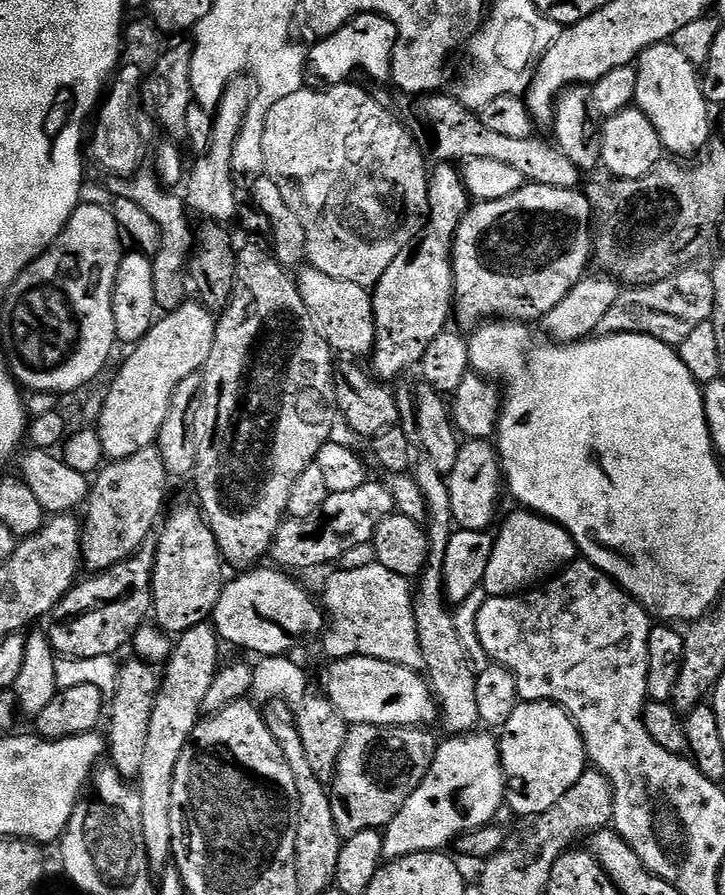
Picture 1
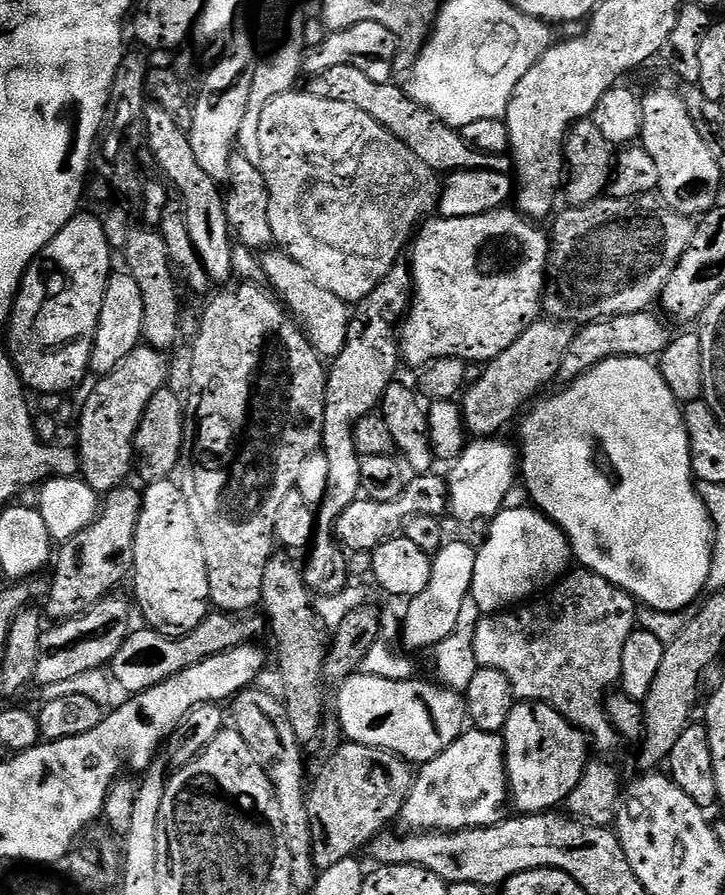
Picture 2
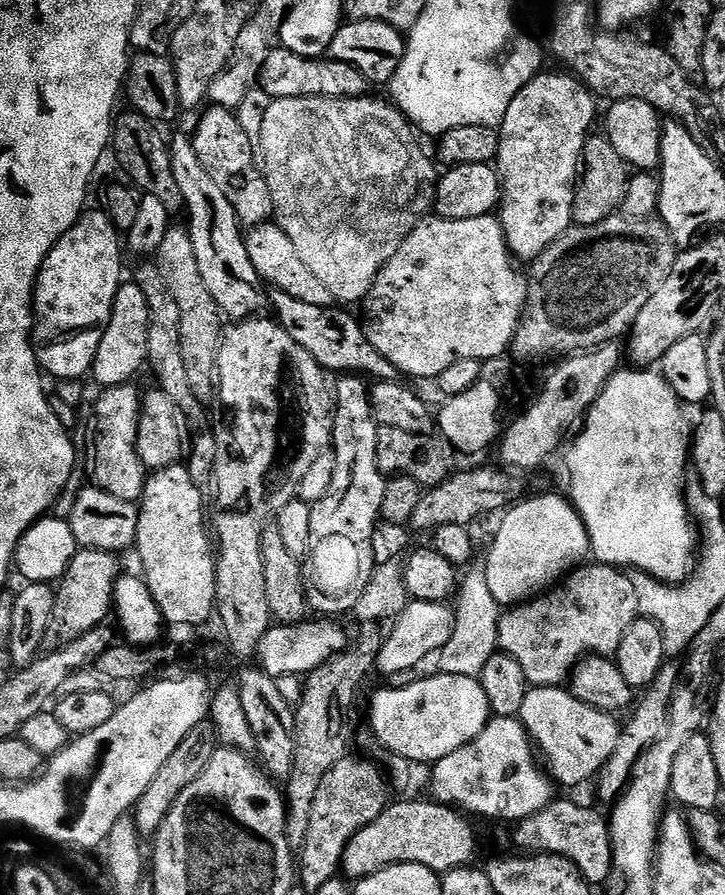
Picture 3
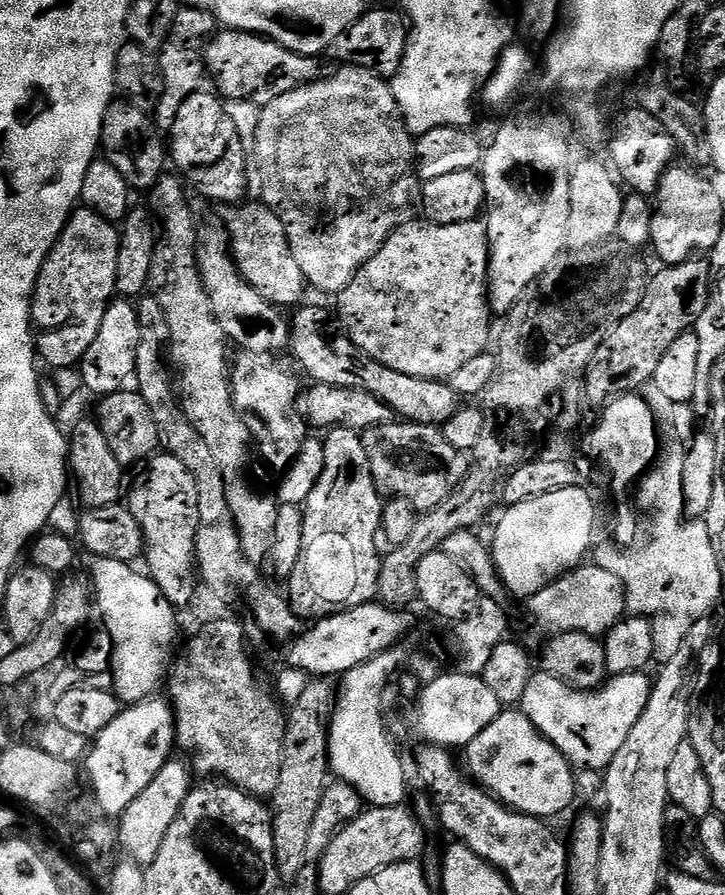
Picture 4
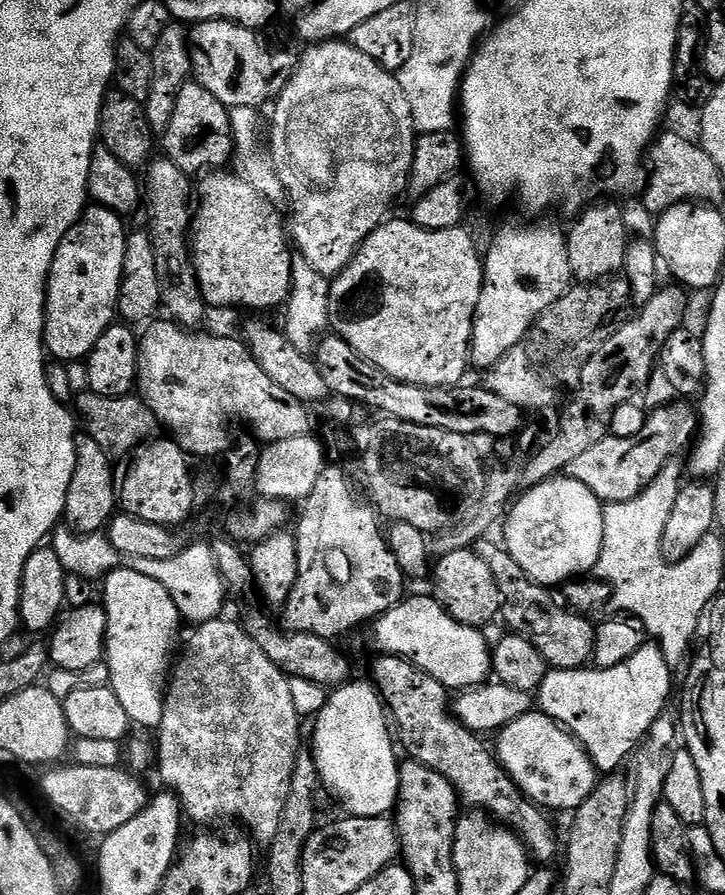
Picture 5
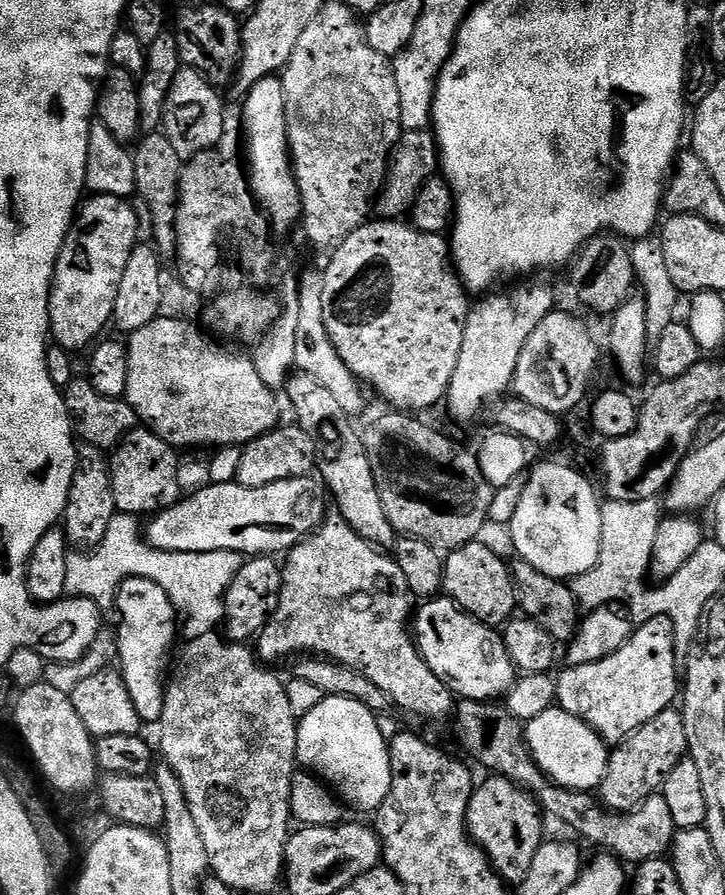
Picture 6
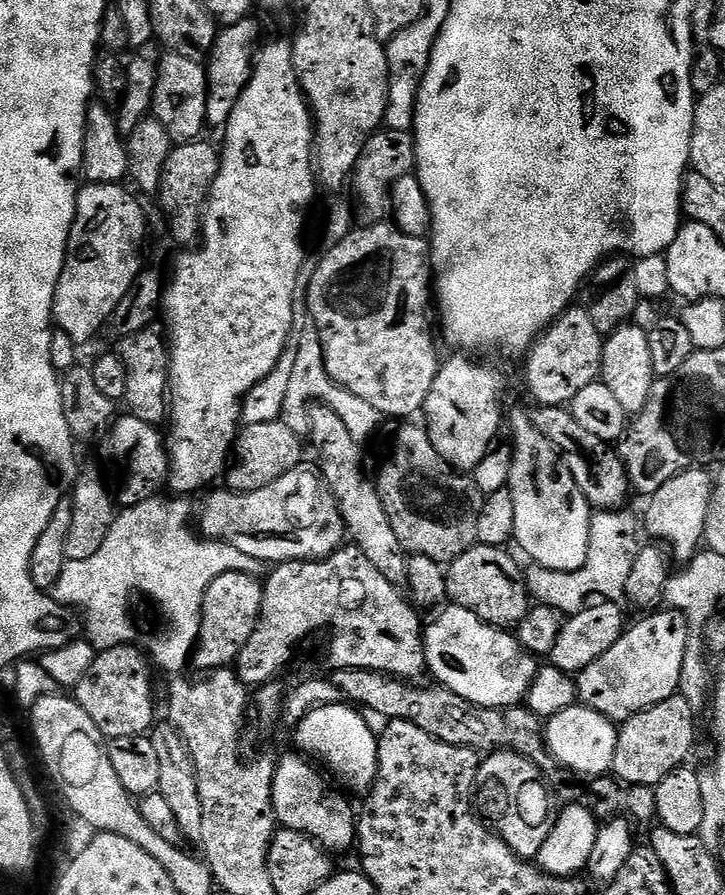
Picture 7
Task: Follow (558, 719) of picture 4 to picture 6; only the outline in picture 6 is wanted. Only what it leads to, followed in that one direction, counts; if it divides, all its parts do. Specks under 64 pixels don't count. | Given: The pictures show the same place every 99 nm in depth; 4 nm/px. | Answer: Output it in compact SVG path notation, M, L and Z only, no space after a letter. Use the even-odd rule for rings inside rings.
M659 616L653 620L643 621L633 631L632 636L622 646L622 650L618 650L614 654L610 654L606 658L602 658L598 662L590 662L586 666L568 666L565 667L565 672L558 676L556 680L556 698L559 707L564 708L570 714L574 714L582 722L586 722L595 730L601 738L603 738L605 744L609 746L615 746L624 740L630 734L634 734L634 730L638 730L642 726L646 726L646 722L650 722L650 718L658 718L658 714L662 714L667 708L673 707L678 700L678 672L676 676L676 651L678 651L678 645L676 642L676 631L672 625L672 619L669 616Z

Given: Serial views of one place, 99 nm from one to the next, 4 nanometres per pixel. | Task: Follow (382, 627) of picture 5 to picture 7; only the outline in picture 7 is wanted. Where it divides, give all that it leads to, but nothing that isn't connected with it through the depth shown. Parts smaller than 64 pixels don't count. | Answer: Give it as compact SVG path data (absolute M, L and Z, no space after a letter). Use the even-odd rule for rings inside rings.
M441 607L435 613L436 621L427 625L424 634L427 671L436 675L435 683L483 708L517 707L538 679L537 657L520 644L519 635L486 623L465 608L448 607Z

